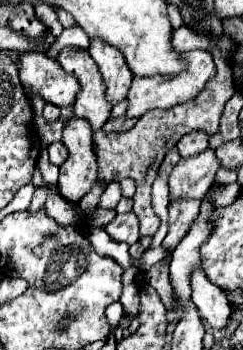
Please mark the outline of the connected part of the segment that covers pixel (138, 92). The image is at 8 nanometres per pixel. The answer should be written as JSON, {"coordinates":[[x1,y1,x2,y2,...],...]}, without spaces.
{"coordinates":[[193,50,193,52,187,52,185,56,189,56,189,68,185,72,181,72,181,76,151,76,151,78,137,78,135,76,133,78,133,84,131,84,131,90,129,90,129,96,127,96,127,100,129,100,127,116,139,118,153,108,171,108,175,104,189,102,217,74,213,56,207,50]]}

